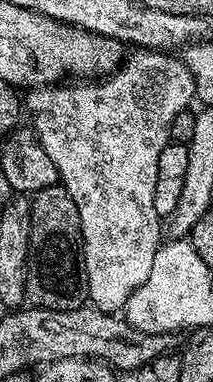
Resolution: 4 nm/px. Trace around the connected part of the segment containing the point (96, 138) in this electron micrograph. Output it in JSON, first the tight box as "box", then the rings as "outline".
{"box":[23,53,195,314],"outline":[[[137,53],[129,64],[126,62],[124,66],[113,72],[104,81],[81,81],[77,87],[69,87],[70,85],[54,85],[52,87],[42,87],[33,89],[28,92],[29,95],[24,96],[23,103],[29,106],[29,111],[33,114],[33,127],[35,137],[43,145],[43,149],[47,153],[47,157],[51,157],[51,161],[55,161],[55,169],[57,170],[57,178],[60,186],[67,189],[67,193],[71,193],[71,201],[75,201],[75,209],[79,209],[79,221],[81,222],[82,237],[82,255],[84,257],[85,272],[88,275],[88,289],[86,296],[88,302],[97,310],[107,314],[118,314],[124,310],[126,302],[130,299],[131,293],[143,285],[147,281],[147,276],[151,273],[151,267],[154,264],[155,253],[161,245],[159,235],[163,233],[162,220],[155,213],[155,173],[159,169],[159,153],[163,153],[163,149],[171,141],[169,138],[169,130],[171,129],[171,121],[175,121],[175,117],[180,111],[186,110],[190,106],[189,102],[194,102],[195,92],[193,90],[193,78],[189,70],[185,68],[184,62],[168,59],[170,56],[165,53]]]}

